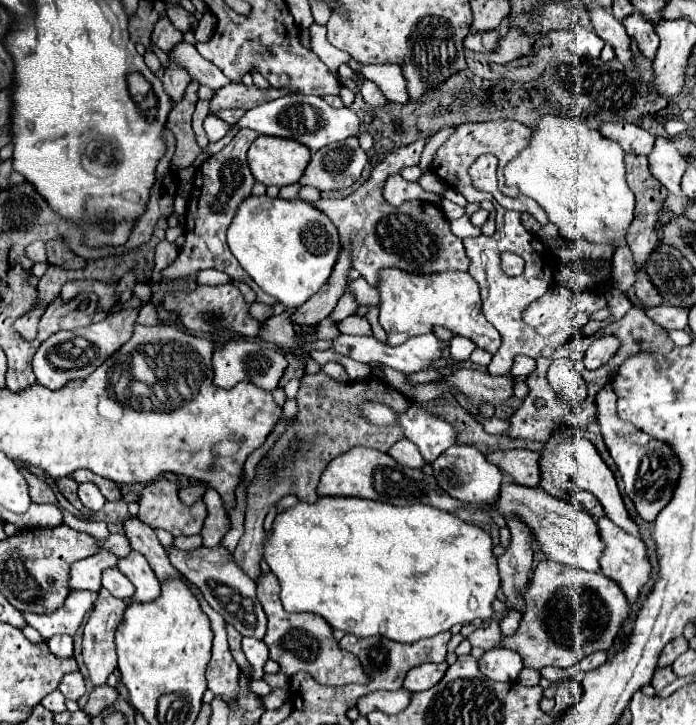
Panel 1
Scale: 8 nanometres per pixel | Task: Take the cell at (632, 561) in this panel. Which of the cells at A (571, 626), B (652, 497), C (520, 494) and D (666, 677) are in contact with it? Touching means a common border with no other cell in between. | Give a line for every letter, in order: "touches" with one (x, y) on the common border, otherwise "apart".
A: touches (617, 584)
B: apart
C: touches (603, 542)
D: apart

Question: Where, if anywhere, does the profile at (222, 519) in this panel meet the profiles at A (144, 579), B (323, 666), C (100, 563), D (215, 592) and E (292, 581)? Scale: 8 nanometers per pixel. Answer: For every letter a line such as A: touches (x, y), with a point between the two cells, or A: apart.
A: apart
B: apart
C: apart
D: touches (210, 546)
E: apart

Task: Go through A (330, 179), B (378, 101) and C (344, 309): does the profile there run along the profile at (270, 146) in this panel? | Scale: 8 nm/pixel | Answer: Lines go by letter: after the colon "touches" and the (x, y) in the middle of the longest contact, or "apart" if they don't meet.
A: touches (305, 167)
B: apart
C: apart

